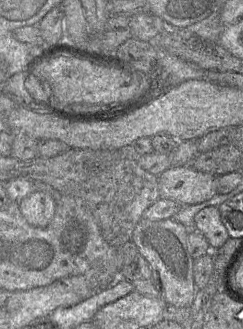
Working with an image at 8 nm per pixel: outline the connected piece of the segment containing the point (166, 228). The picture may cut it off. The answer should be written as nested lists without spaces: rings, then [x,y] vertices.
[[[141,218],[131,236],[139,255],[149,263],[152,279],[166,305],[190,307],[194,300],[197,288],[193,277],[194,259],[188,251],[188,233],[189,229],[174,219],[152,221]]]

